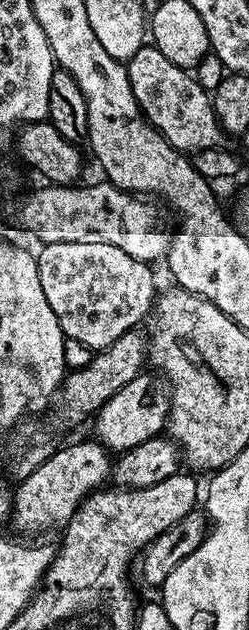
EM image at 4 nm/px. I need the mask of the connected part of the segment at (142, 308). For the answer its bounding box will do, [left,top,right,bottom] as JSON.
[36,243,159,353]

